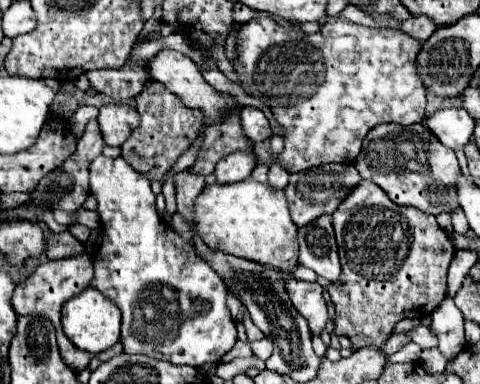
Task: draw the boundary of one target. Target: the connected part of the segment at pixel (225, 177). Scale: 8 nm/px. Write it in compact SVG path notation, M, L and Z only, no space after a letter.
M228 154L216 164L216 182L218 184L232 184L246 180L256 166L254 154Z

